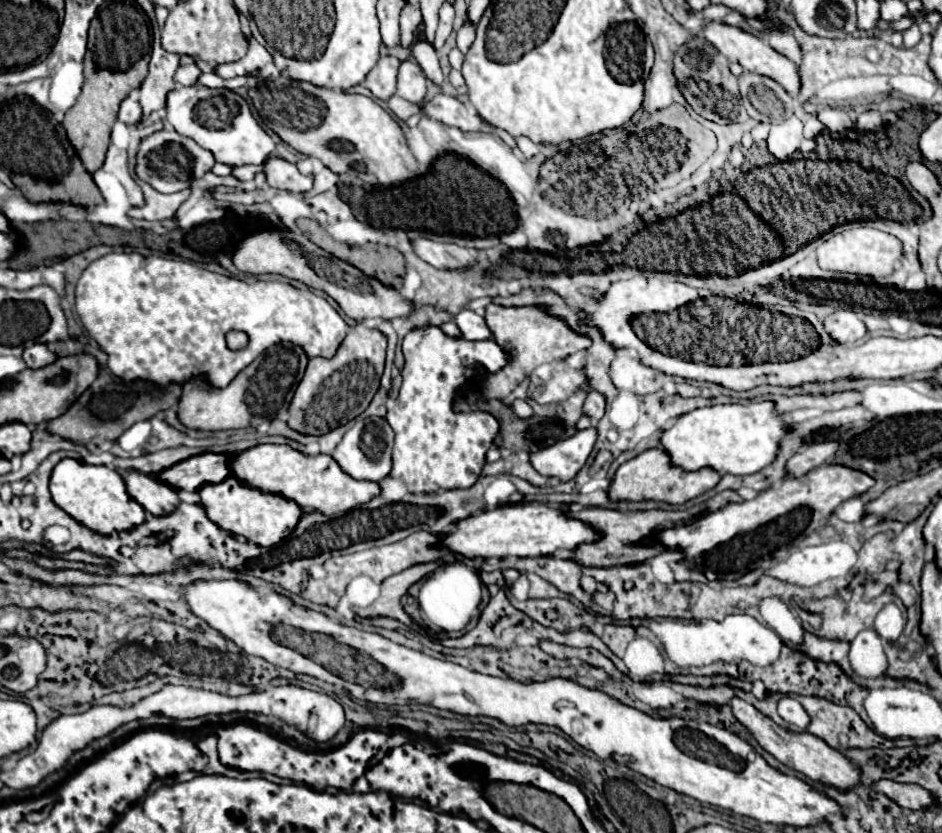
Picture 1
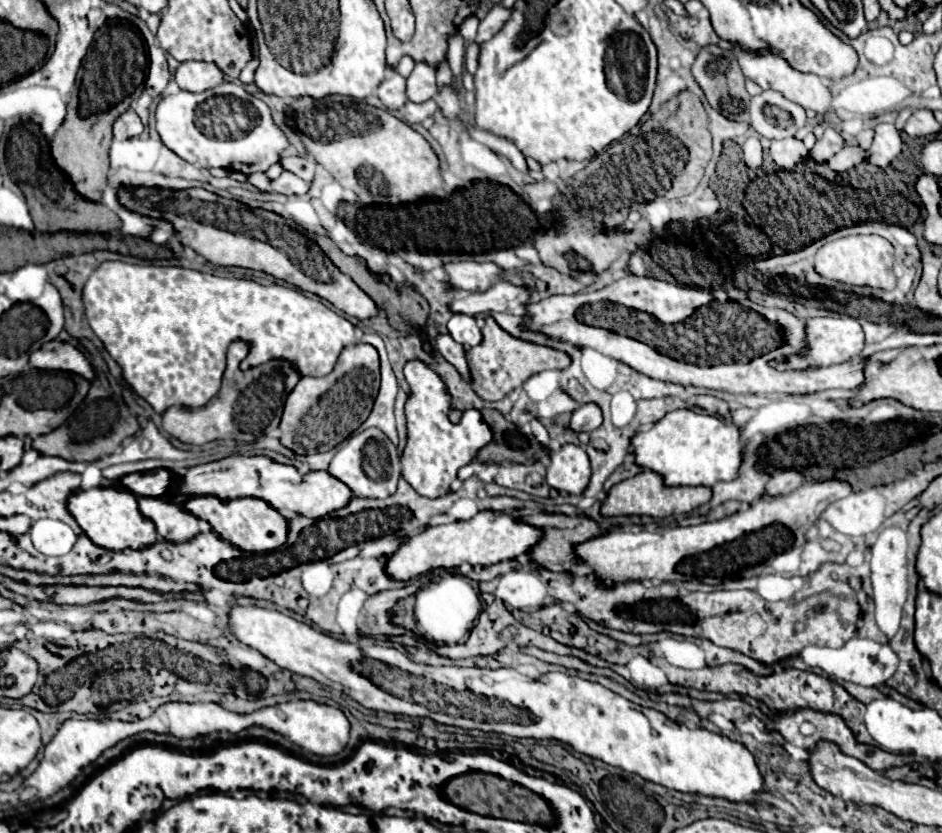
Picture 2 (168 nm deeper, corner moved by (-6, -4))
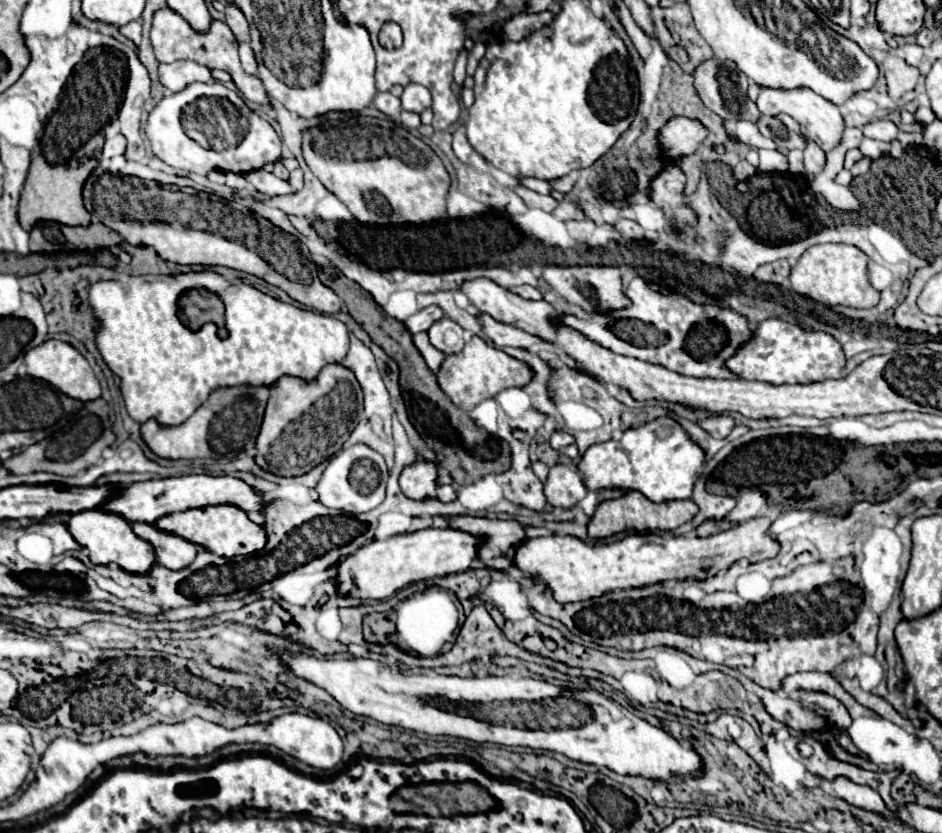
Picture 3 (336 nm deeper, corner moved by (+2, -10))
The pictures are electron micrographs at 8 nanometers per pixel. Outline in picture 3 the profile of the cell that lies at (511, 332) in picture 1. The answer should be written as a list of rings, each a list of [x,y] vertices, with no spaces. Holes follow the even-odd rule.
[[[473,335],[461,353],[445,357],[445,361],[437,373],[437,379],[439,379],[439,385],[445,391],[445,395],[459,409],[471,411],[481,401],[495,397],[499,391],[503,391],[507,387],[525,387],[533,379],[533,369],[527,363],[507,355],[501,349],[495,349],[493,345],[485,343],[481,337]]]

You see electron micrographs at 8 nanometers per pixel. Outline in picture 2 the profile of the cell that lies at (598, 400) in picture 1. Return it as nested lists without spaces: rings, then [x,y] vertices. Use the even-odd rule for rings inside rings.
[[[587,403],[587,405],[581,405],[579,409],[573,411],[573,417],[571,417],[569,427],[575,433],[581,433],[581,431],[591,433],[593,429],[597,429],[601,425],[601,421],[603,421],[601,409],[595,403]]]

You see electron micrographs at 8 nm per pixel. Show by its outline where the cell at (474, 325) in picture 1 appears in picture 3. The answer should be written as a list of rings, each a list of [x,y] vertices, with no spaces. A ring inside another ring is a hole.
[[[443,317],[437,323],[433,323],[433,327],[427,333],[429,333],[431,345],[437,347],[439,351],[443,351],[445,355],[459,353],[465,345],[465,339],[463,339],[465,331],[461,329],[461,325],[457,325],[449,317]]]

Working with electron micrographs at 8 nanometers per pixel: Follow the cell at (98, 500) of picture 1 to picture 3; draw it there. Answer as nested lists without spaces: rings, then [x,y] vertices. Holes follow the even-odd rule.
[[[89,509],[89,511],[73,513],[69,517],[67,527],[69,527],[69,533],[73,535],[73,539],[81,547],[89,549],[89,557],[95,565],[117,563],[121,569],[125,569],[129,573],[147,573],[155,563],[153,545],[149,545],[149,541],[141,541],[141,537],[137,537],[133,533],[131,523],[125,517],[121,517],[119,513],[111,513],[111,511],[103,511],[103,509]]]

